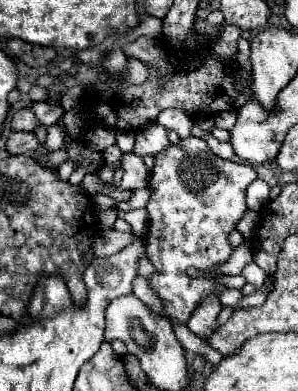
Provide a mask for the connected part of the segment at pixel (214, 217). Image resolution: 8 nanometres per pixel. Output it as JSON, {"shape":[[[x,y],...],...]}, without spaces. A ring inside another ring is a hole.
{"shape":[[[193,136],[179,140],[177,146],[167,146],[167,150],[155,156],[155,166],[151,170],[151,200],[147,204],[149,230],[145,244],[147,256],[155,266],[155,274],[149,282],[163,298],[169,318],[185,324],[203,302],[205,294],[221,294],[227,290],[215,280],[211,268],[225,262],[233,252],[227,236],[247,210],[245,188],[257,178],[257,172],[249,164],[215,156],[205,140]],[[187,268],[199,268],[207,278],[191,278],[187,276]]]}

